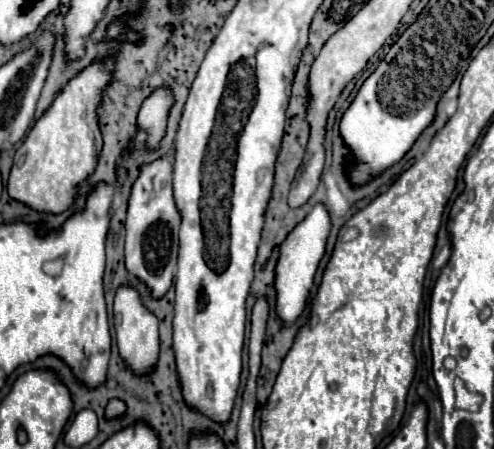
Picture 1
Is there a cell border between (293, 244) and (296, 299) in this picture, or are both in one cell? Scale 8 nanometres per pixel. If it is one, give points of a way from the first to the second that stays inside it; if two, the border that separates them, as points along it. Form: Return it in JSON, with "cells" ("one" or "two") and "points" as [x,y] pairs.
{"cells":"one","points":[[298,272]]}

